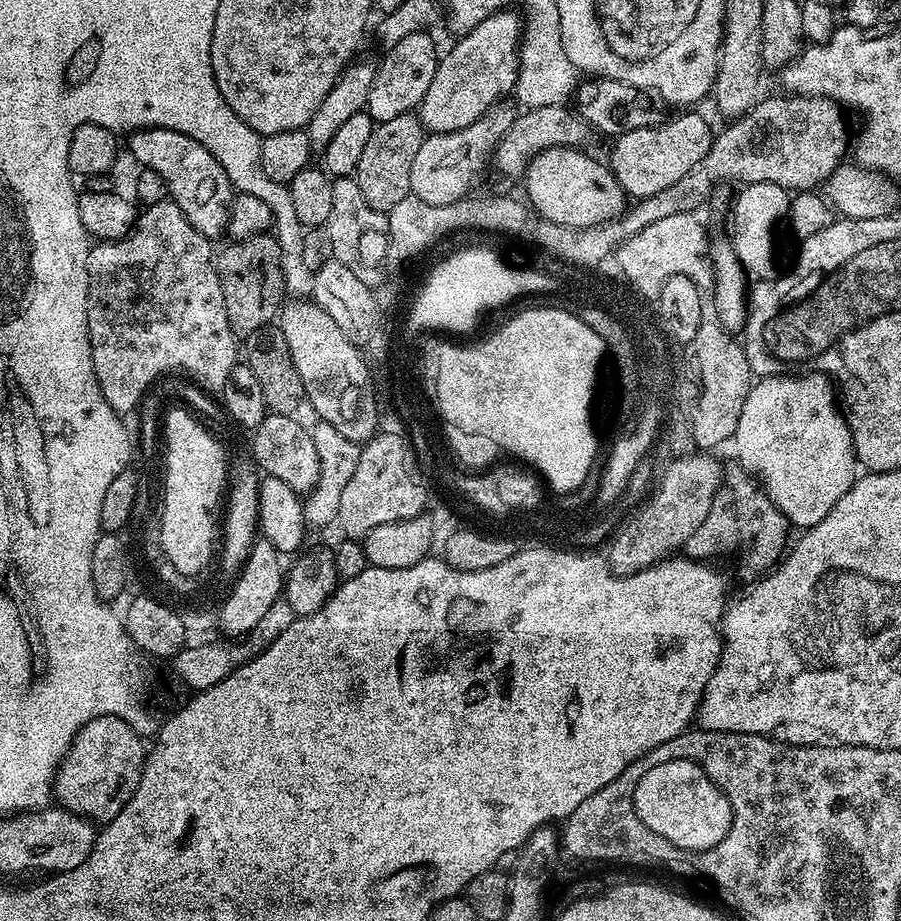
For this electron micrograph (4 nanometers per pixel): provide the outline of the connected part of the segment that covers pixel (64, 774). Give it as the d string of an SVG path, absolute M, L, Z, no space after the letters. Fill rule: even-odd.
M99 716L86 722L72 739L67 756L56 770L55 803L83 814L93 822L114 819L122 806L130 802L144 769L146 744L140 740L143 740L141 733L117 716Z

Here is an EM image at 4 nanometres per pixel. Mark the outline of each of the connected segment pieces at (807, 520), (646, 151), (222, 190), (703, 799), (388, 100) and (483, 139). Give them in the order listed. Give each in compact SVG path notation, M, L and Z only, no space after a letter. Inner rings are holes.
M820 373L761 377L753 383L743 403L732 439L735 461L755 478L772 502L793 526L807 530L817 525L833 509L835 502L846 494L858 475L852 432L841 412L836 388Z
M684 110L681 116L673 118L669 124L657 123L650 128L630 130L615 137L612 144L610 167L614 178L622 186L625 194L632 198L643 198L674 186L685 174L690 174L710 150L714 139L714 128L711 128L696 110Z
M140 128L127 137L126 150L141 163L144 170L157 172L164 180L167 195L173 204L177 204L186 214L190 226L198 230L198 234L209 238L224 236L230 210L232 209L232 197L234 186L230 178L226 178L226 170L194 138L186 134L178 134L178 130L166 130L165 128Z
M671 760L646 770L634 790L634 810L654 834L662 834L666 842L691 852L705 852L718 846L732 825L732 807L728 795L693 760Z
M427 31L408 34L397 45L389 47L375 65L374 82L368 95L368 117L376 124L390 122L390 118L398 118L398 114L406 114L419 109L426 98L426 90L430 90L430 82L434 79L434 70L438 63L436 44L428 37Z
M501 102L478 122L466 126L457 132L434 132L425 135L422 150L414 158L414 166L410 166L411 195L422 202L430 202L432 206L446 206L467 197L472 187L480 180L484 167L489 167L493 159L496 144L510 130L514 112L507 108L507 103Z

